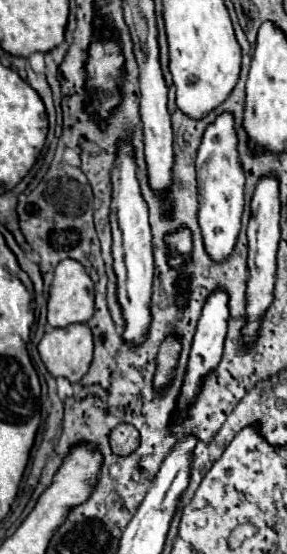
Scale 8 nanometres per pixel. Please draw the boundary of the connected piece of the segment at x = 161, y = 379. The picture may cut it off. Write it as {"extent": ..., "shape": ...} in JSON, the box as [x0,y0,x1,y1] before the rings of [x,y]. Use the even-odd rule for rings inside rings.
{"extent":[155,338,181,386],"shape":[[[167,338],[161,344],[159,356],[157,356],[157,374],[155,374],[155,386],[165,386],[171,380],[173,368],[177,364],[177,356],[181,352],[181,342],[175,338]]]}

